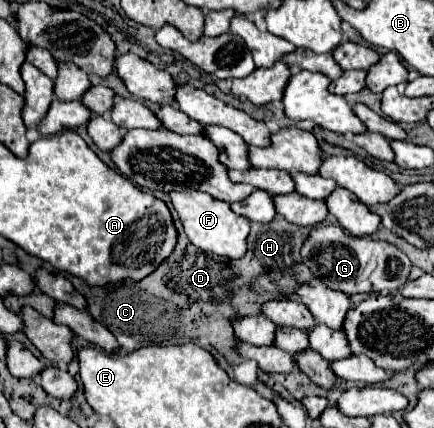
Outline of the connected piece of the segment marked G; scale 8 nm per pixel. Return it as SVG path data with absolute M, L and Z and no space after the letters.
M319 224L309 236L307 244L303 244L303 262L319 278L327 288L357 294L357 292L397 292L411 272L411 262L405 252L389 242L379 242L373 238L355 238L341 226Z

